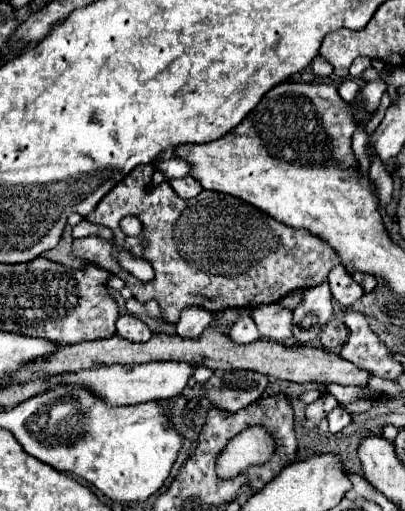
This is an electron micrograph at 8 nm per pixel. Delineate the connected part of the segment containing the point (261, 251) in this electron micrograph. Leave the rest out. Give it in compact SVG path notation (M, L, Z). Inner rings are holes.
M150 164L134 168L122 182L118 182L96 206L96 210L86 218L92 224L106 226L112 230L112 240L102 240L100 236L86 236L72 242L72 254L76 258L82 258L98 268L104 268L110 274L116 274L124 280L124 284L132 290L132 296L136 296L138 302L156 300L160 304L160 316L168 324L176 324L182 310L188 306L202 306L208 312L222 312L226 308L258 308L264 304L274 304L280 298L296 292L306 290L312 286L318 286L326 282L328 272L338 266L338 254L330 244L322 242L320 238L314 238L308 230L294 230L286 224L280 224L278 220L270 218L262 210L246 204L244 200L238 200L228 194L218 194L210 190L202 190L198 196L184 200L180 198L168 182L152 186L152 172ZM132 214L142 222L142 232L138 236L126 236L120 230L120 220ZM148 240L150 246L142 248L142 242ZM114 248L124 248L136 258L148 260L154 268L154 280L148 284L142 284L132 274L124 272L118 260L112 256Z

